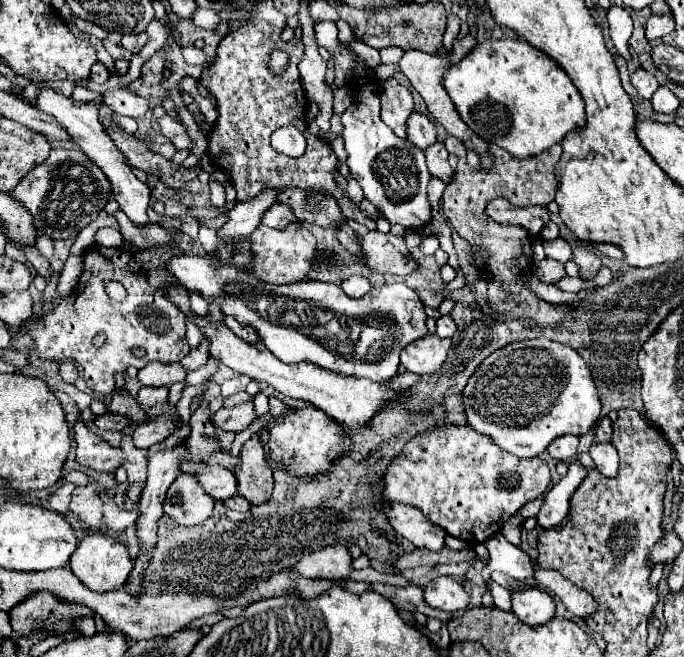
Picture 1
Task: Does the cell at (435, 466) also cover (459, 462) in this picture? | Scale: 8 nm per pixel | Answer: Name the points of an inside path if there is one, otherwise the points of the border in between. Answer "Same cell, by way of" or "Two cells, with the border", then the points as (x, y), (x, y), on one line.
Same cell, by way of (447, 466)

